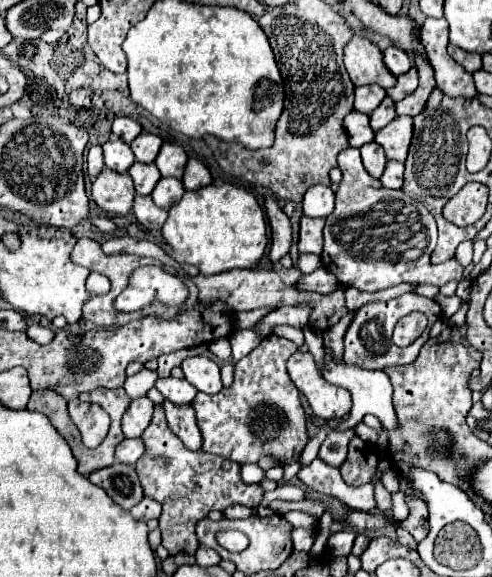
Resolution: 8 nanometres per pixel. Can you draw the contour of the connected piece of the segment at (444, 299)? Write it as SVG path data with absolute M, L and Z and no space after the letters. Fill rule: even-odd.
M439 292L434 299L440 305L442 316L446 319L449 319L452 314L456 313L462 305L461 299L456 295L445 296Z

